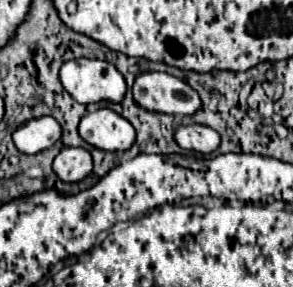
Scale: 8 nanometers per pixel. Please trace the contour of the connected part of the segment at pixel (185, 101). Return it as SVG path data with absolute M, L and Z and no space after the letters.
M144 72L134 82L134 100L160 114L192 116L202 108L202 100L192 86L166 72Z

